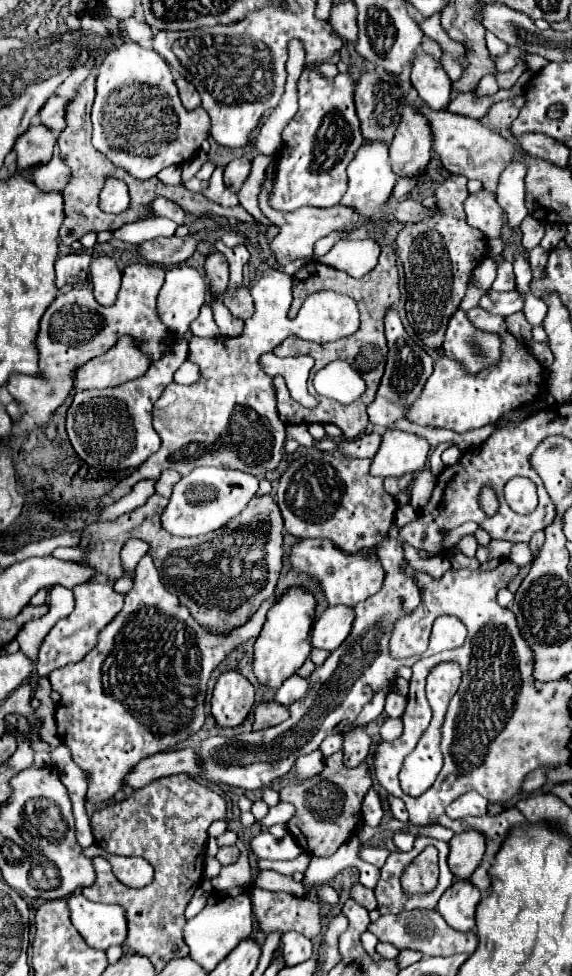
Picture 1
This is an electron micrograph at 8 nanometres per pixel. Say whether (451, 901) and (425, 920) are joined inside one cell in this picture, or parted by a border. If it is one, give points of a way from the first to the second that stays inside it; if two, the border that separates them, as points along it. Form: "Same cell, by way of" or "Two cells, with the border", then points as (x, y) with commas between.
Two cells, with the border (436, 910), (447, 922), (447, 925), (455, 931), (475, 931)

